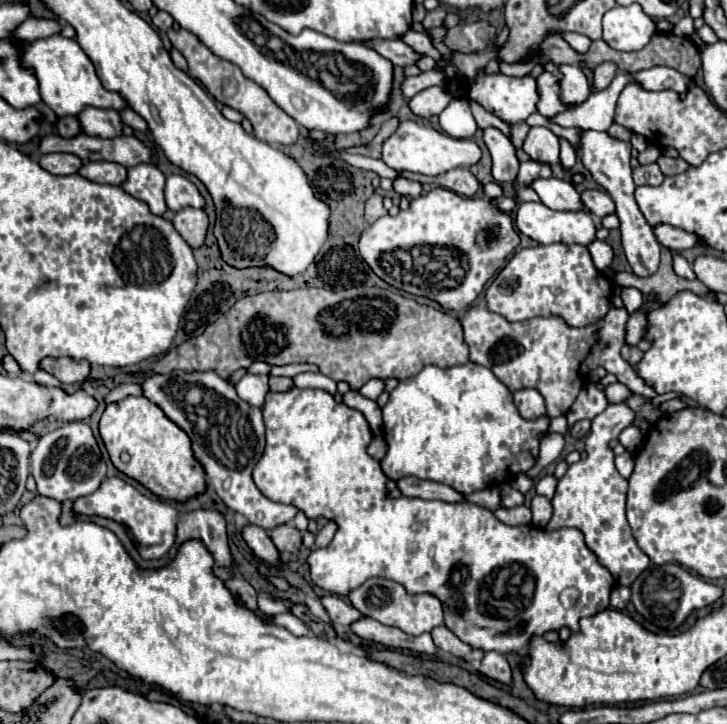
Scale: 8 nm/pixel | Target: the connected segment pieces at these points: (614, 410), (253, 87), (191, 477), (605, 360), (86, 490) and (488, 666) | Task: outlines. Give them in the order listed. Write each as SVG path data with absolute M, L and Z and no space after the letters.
M609 404L605 412L593 418L591 432L587 434L585 452L587 456L569 466L565 476L557 484L557 492L553 496L553 518L547 524L547 530L557 530L563 526L579 528L585 534L585 542L589 550L593 550L599 562L613 574L619 586L631 586L635 578L649 566L649 558L637 548L633 534L629 532L629 524L625 518L625 500L627 500L627 480L615 468L615 454L609 446L621 430L631 426L635 420L633 410L625 404Z
M169 28L169 30L167 30L167 36L169 36L173 48L179 50L179 52L185 56L185 60L187 60L187 64L189 64L189 76L193 76L197 82L201 82L201 84L205 86L205 90L207 90L217 102L239 110L239 112L253 124L253 128L255 128L253 134L255 134L259 140L263 140L263 142L267 142L267 144L283 144L283 146L289 146L289 144L293 144L293 142L297 140L297 136L299 136L299 126L297 126L297 122L295 122L289 114L285 114L281 108L277 108L277 104L273 104L273 100L269 98L269 94L267 94L259 84L255 84L253 80L245 78L235 64L229 64L229 62L217 58L217 56L215 56L205 44L201 44L201 40L199 40L195 34L191 34L189 30L173 30L173 28Z
M127 396L109 404L101 416L99 434L113 466L141 482L153 494L185 502L205 490L205 472L201 472L201 464L193 460L189 436L145 396Z
M473 304L467 308L461 324L465 332L465 342L471 350L471 362L489 368L511 392L521 388L535 388L545 398L547 416L563 416L569 412L579 390L583 388L589 372L603 366L609 374L615 374L621 384L625 384L633 394L651 396L657 394L653 388L645 388L637 380L633 366L621 358L619 350L625 342L625 324L629 312L625 308L615 308L609 304L609 312L595 324L573 328L561 316L533 318L527 322L507 322L503 316L491 312L485 304Z
M69 422L57 430L47 432L31 452L31 474L37 482L37 492L57 502L77 500L81 496L93 494L105 480L105 472L107 466L101 458L101 450L89 424L85 422Z
M485 652L479 672L485 674L487 678L491 678L491 680L497 680L497 682L503 682L503 684L511 684L509 662L499 652Z

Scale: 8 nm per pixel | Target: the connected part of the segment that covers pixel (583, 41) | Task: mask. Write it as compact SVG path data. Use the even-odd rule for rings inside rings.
M560 32L557 35L561 36L574 50L579 53L587 52L592 42L587 36L574 32Z

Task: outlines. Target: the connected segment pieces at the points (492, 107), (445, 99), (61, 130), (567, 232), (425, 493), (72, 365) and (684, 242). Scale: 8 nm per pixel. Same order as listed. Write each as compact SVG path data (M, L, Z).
M479 70L475 84L469 84L469 96L503 122L527 120L527 116L537 112L539 102L539 90L531 76L487 76L483 70Z
M431 86L419 94L415 94L409 102L413 114L423 116L423 118L431 118L433 114L441 114L445 110L445 106L451 102L453 94L443 88L443 86Z
M65 116L65 118L59 118L57 124L57 134L63 136L63 138L75 138L77 134L81 134L81 124L75 116Z
M521 202L519 212L515 216L515 226L519 232L525 236L537 240L539 244L553 244L553 242L563 242L563 244L581 244L589 246L595 238L595 220L589 210L577 210L577 212L557 212L551 208L545 208L541 202Z
M413 476L397 480L397 488L401 490L403 496L411 496L411 498L445 500L445 502L461 502L463 500L463 496L457 490L453 490L445 484L437 484L431 480L419 480Z
M45 358L41 368L53 374L63 384L83 382L89 376L89 362L87 360L73 360L73 358Z
M667 224L657 226L653 232L655 232L657 240L659 240L663 246L667 246L669 250L675 250L675 252L689 250L689 248L695 248L695 246L705 246L705 242L703 242L701 236L691 234L691 232L685 232L685 230L681 230L681 228L667 226Z

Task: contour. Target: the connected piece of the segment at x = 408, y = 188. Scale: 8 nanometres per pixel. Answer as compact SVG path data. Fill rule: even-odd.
M397 178L395 184L393 184L395 192L401 194L401 196L419 196L423 192L423 184L421 182L413 182L413 180L407 180L407 178Z

